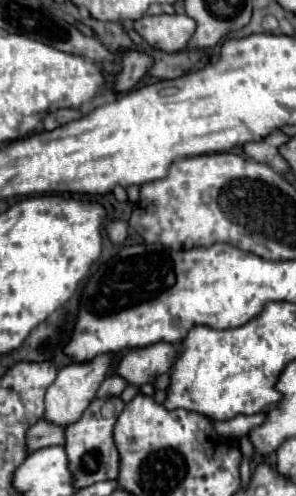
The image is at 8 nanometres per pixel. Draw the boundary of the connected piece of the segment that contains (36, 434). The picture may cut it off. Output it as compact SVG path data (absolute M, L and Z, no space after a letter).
M41 419L31 431L27 433L27 449L37 451L51 445L63 445L65 443L65 427L53 425L47 419Z

